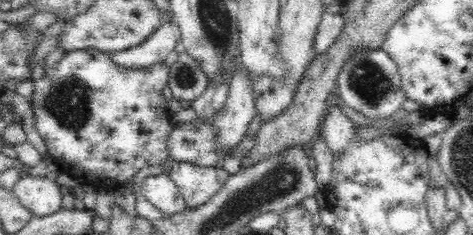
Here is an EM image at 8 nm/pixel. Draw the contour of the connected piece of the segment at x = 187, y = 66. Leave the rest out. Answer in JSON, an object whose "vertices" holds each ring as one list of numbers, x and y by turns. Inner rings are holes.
{"vertices":[[178,54,177,60,169,67,168,87,177,101,193,102,208,88,207,75,199,63,189,54]]}

